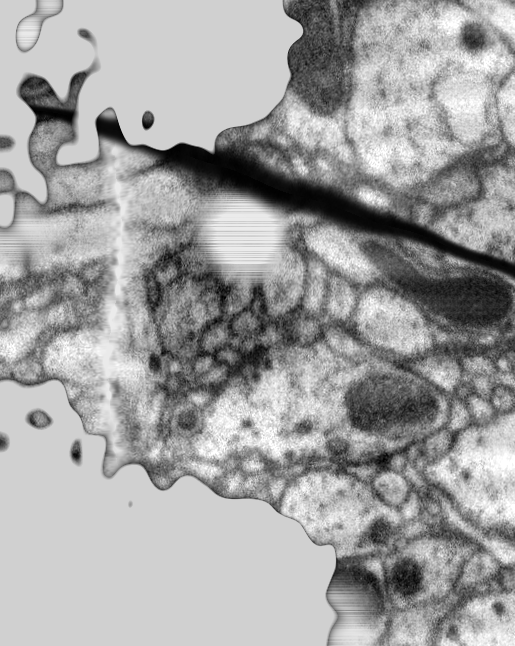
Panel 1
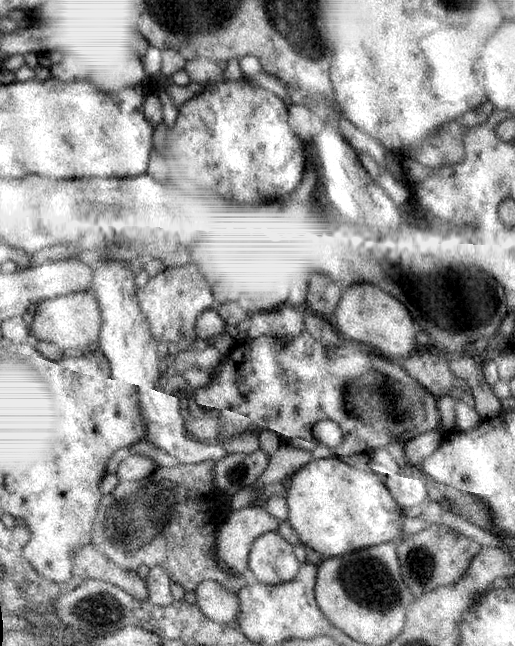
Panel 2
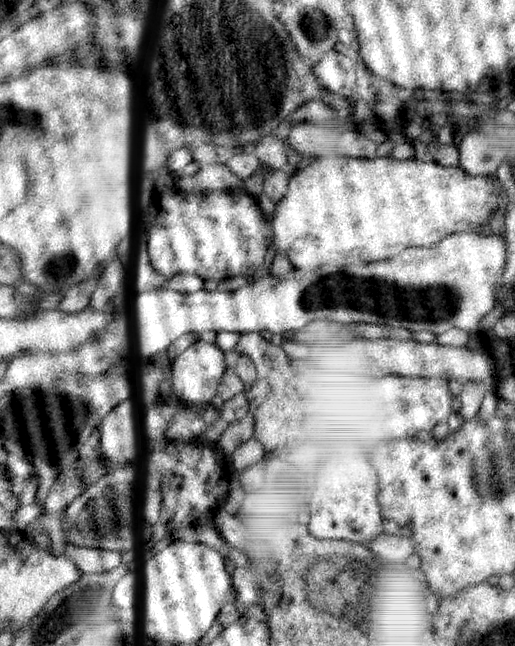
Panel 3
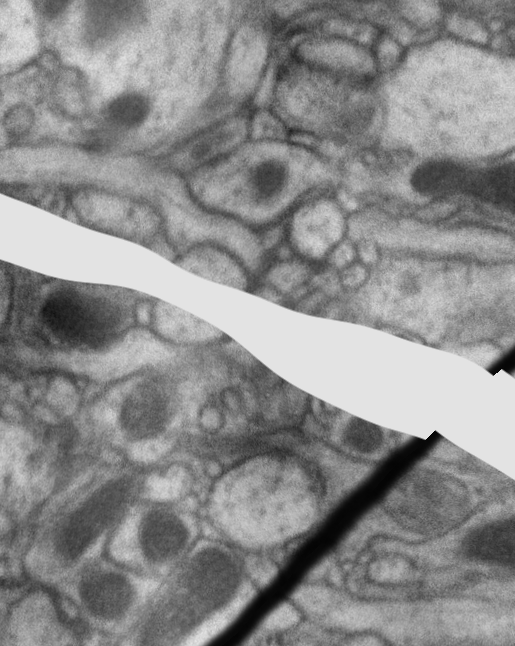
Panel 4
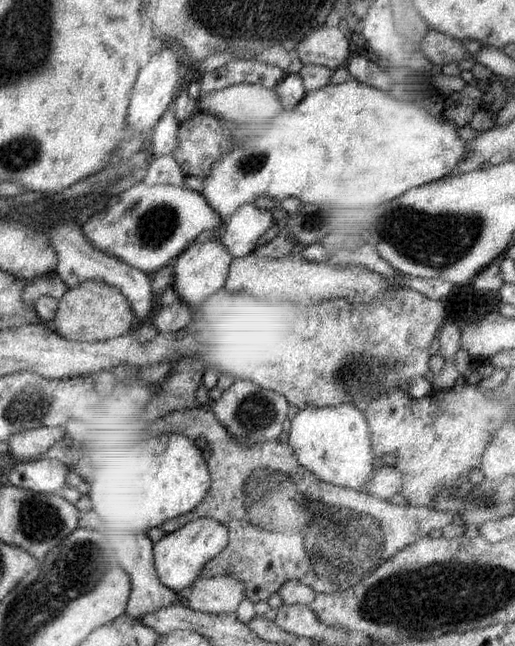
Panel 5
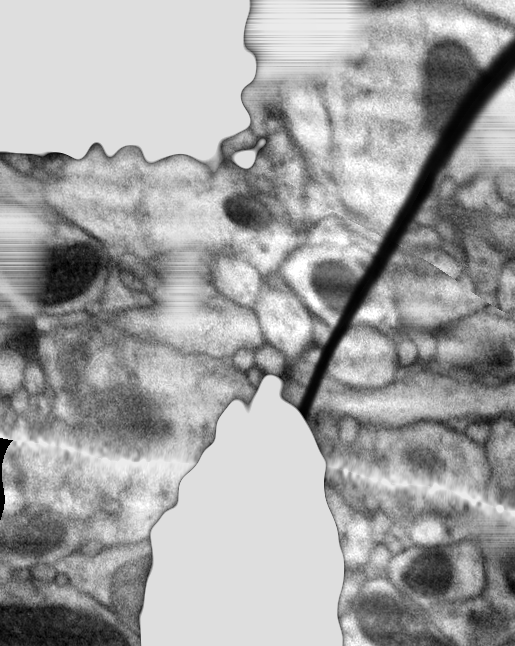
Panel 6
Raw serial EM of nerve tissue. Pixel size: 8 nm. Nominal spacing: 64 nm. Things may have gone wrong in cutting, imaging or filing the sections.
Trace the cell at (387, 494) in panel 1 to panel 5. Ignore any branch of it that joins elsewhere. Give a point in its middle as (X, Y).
(42, 476)

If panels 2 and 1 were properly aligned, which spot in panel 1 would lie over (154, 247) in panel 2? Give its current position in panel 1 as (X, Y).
(168, 255)

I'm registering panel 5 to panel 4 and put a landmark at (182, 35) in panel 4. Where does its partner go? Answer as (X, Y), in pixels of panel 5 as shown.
(84, 81)

